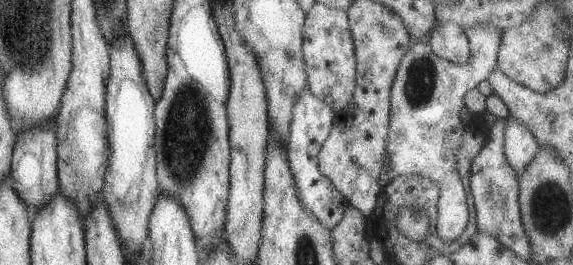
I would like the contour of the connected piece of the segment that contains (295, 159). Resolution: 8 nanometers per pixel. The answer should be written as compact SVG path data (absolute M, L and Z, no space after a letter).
M306 90L298 96L298 100L294 102L296 106L292 106L292 118L290 118L290 128L288 128L288 146L287 157L292 178L294 178L294 186L298 190L298 198L300 204L312 212L312 216L326 226L332 228L342 218L342 212L346 208L344 196L342 196L332 181L324 176L318 168L318 152L322 142L326 140L330 126L332 126L332 118L335 113L330 110L326 104L322 104L318 98L314 98L310 91Z

